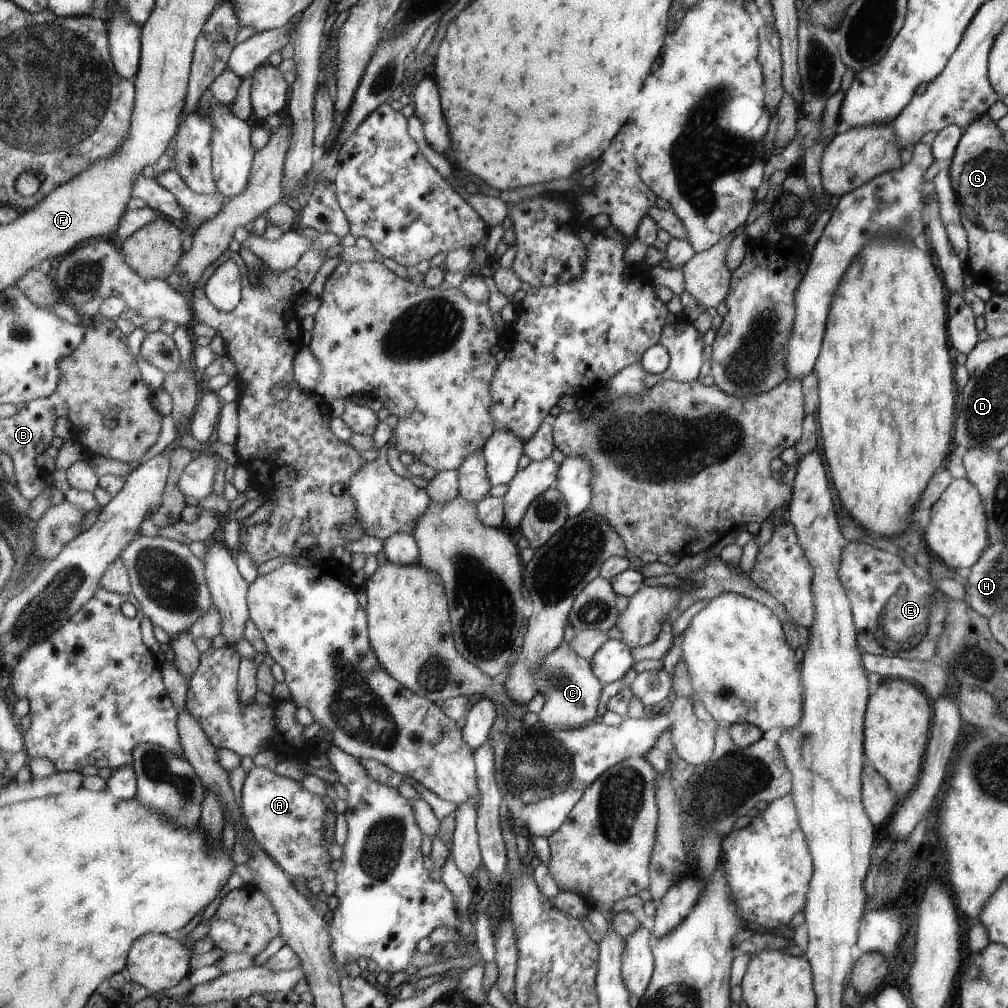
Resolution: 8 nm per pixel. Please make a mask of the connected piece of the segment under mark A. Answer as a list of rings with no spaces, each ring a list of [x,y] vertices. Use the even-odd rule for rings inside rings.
[[[254,767],[244,778],[242,784],[242,810],[254,838],[261,844],[291,878],[303,876],[305,880],[333,878],[336,872],[329,870],[333,857],[330,853],[330,844],[325,838],[325,816],[327,816],[327,804],[322,796],[316,795],[301,786],[300,781],[288,777],[279,776],[270,768]]]

